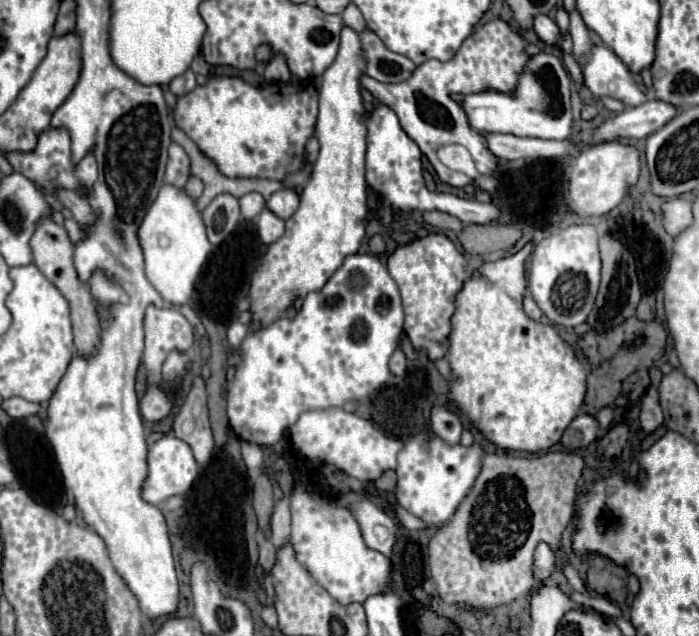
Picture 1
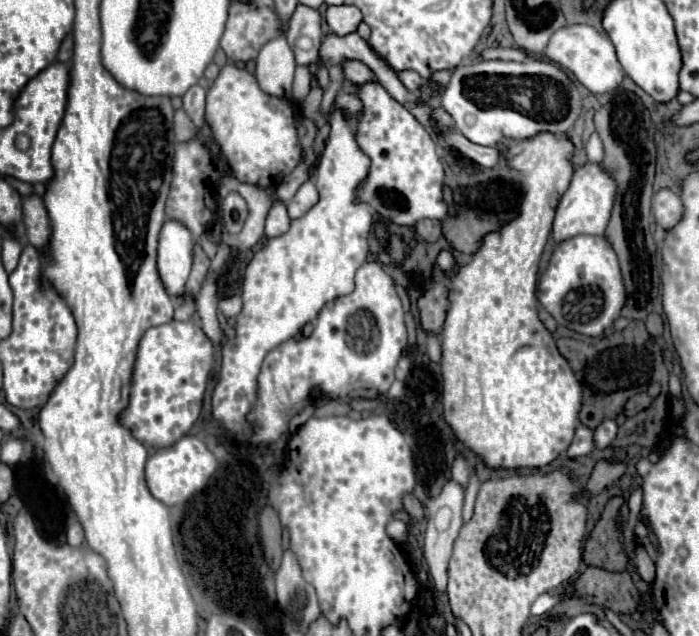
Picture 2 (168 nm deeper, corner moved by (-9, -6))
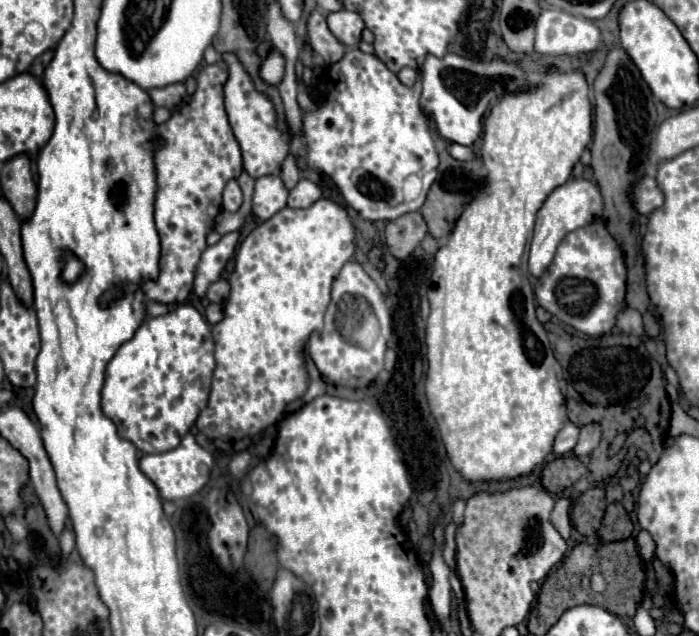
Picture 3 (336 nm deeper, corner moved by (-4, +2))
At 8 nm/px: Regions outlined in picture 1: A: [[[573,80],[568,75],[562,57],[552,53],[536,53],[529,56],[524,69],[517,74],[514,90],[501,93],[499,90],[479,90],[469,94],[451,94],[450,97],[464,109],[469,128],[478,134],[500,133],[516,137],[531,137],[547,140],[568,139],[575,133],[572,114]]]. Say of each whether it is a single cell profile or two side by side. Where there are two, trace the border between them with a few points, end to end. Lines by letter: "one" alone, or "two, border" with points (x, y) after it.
A: one

